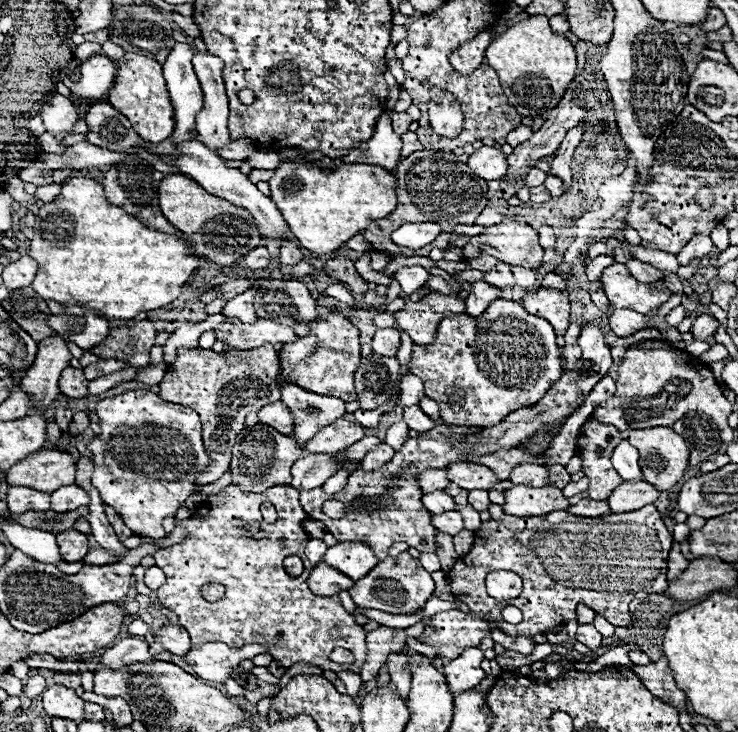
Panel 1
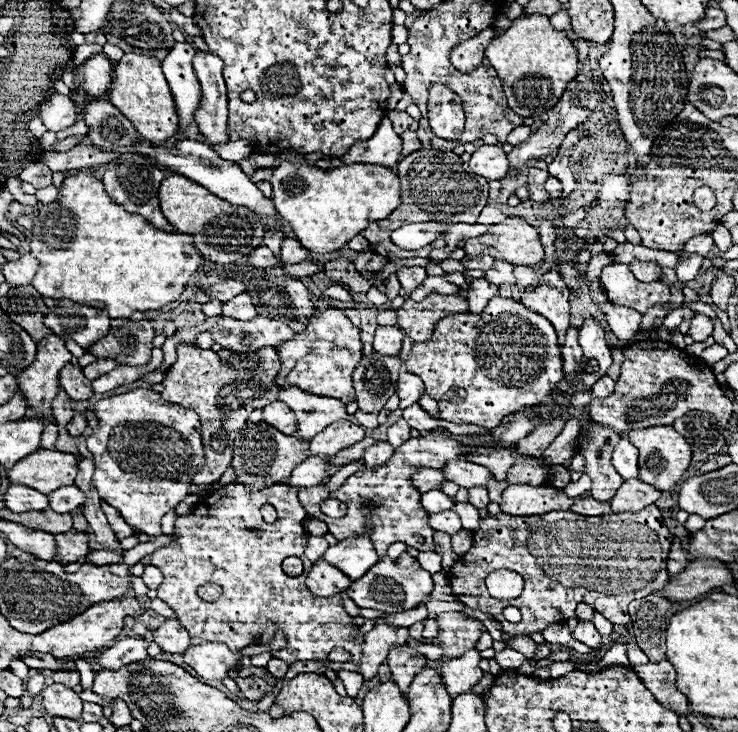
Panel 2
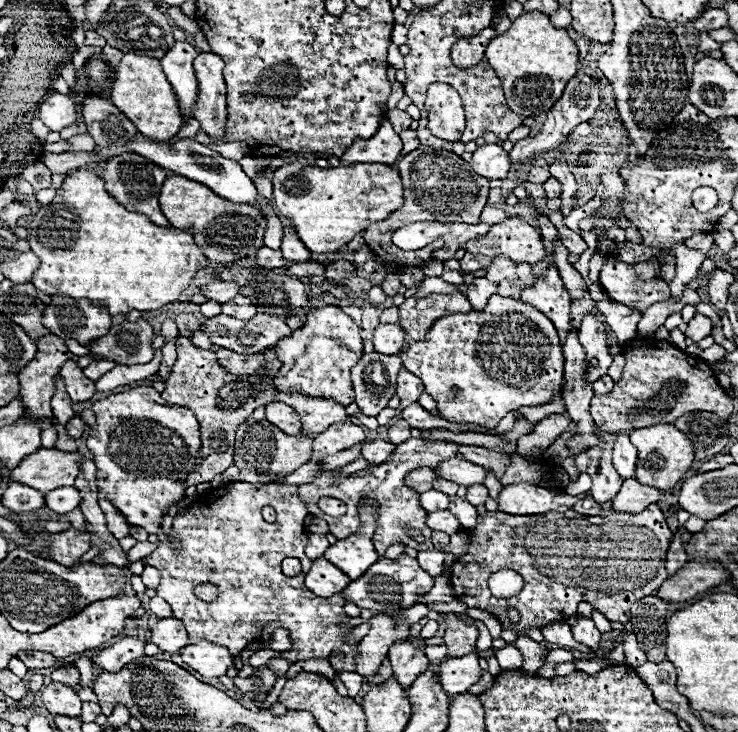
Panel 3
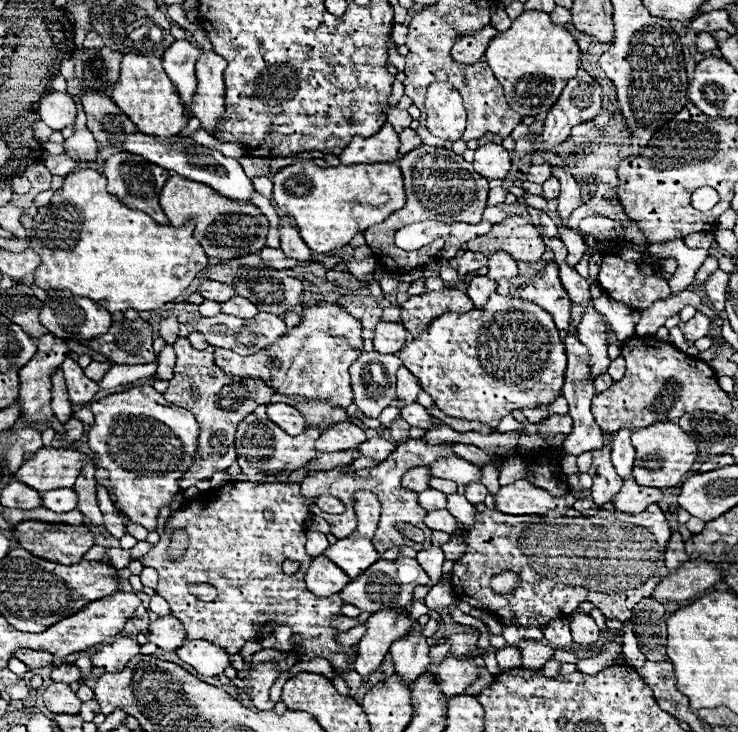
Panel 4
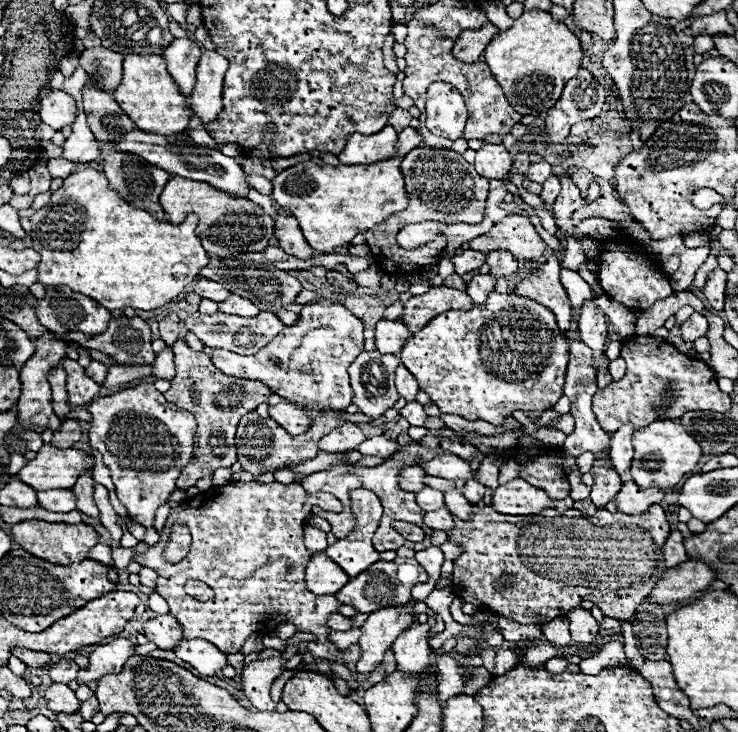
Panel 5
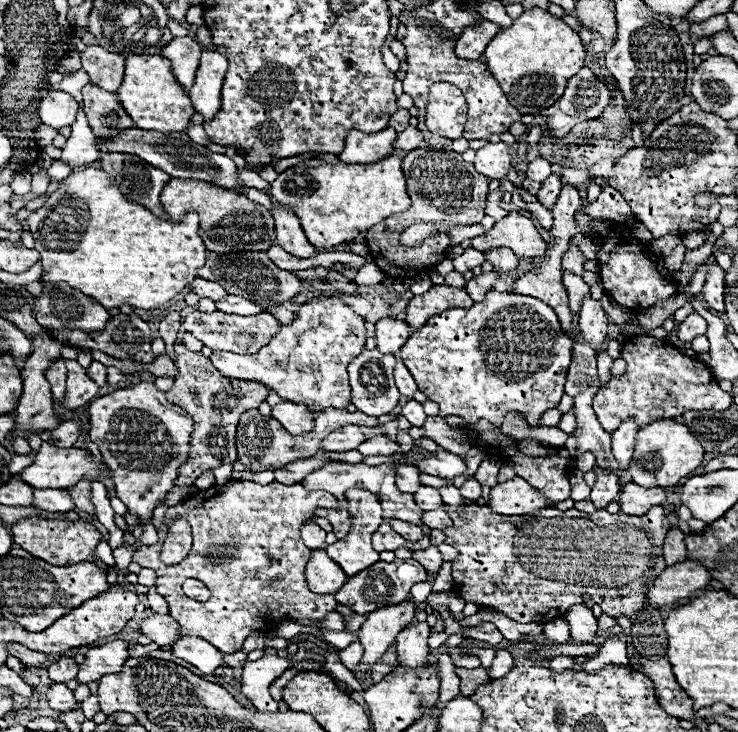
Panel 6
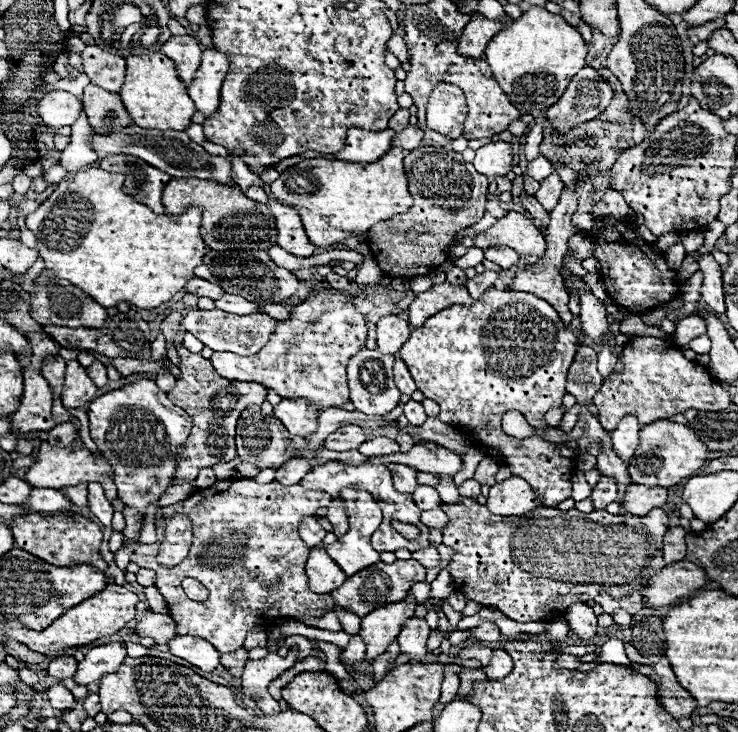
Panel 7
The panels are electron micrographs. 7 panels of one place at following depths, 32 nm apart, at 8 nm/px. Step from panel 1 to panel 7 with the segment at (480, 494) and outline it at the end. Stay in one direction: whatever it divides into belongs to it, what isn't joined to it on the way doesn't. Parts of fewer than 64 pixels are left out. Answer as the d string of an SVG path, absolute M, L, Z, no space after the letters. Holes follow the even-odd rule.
M466 480L462 486L458 486L458 492L464 498L478 498L480 496L480 484L476 480Z

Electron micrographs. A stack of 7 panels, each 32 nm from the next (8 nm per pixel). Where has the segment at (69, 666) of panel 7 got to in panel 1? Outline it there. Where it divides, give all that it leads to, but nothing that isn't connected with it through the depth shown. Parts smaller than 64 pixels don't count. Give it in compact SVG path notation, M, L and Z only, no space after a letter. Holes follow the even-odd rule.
M54 674L54 684L60 684L60 686L74 690L80 686L80 676L76 676L76 674Z

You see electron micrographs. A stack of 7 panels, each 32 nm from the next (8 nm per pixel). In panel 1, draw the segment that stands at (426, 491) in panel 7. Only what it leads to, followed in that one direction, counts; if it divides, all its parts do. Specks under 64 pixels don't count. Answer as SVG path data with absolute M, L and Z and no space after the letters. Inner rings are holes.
M432 492L432 494L424 494L422 496L422 502L424 502L424 506L432 512L432 514L436 514L436 512L448 512L448 510L452 510L452 508L456 508L456 502L454 502L454 498L450 496L450 494L446 494L446 492Z

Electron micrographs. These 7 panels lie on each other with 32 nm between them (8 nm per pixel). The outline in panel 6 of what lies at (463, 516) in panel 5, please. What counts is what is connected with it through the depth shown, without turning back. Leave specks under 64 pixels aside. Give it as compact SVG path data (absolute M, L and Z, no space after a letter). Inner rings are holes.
M448 486L448 488L440 488L440 494L442 494L442 500L446 506L452 506L452 508L466 508L466 500L460 496L458 488L456 486Z

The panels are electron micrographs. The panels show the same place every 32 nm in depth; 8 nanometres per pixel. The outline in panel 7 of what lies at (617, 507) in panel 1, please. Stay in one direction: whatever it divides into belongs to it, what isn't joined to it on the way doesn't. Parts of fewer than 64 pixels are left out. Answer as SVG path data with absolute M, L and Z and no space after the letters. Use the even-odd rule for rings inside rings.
M630 484L624 494L622 510L632 516L646 516L652 508L660 508L666 502L666 488L646 488L642 484Z

